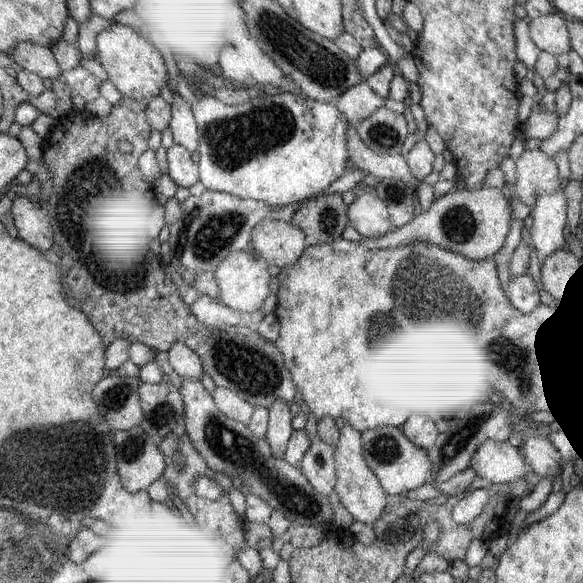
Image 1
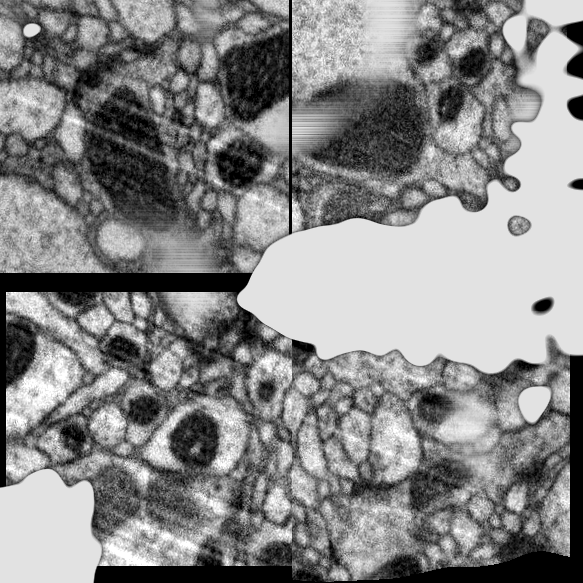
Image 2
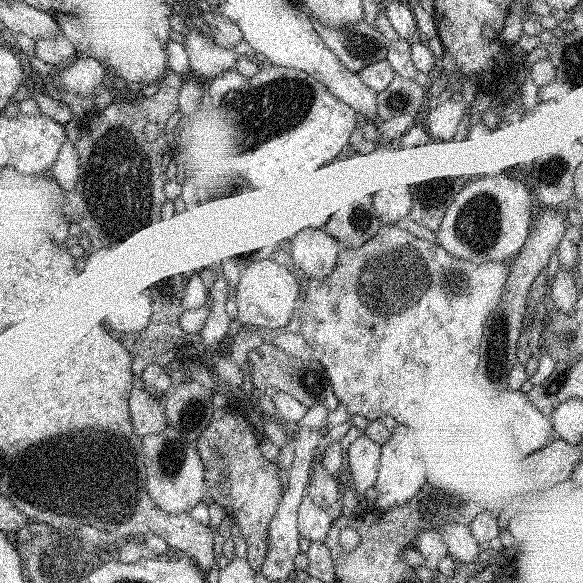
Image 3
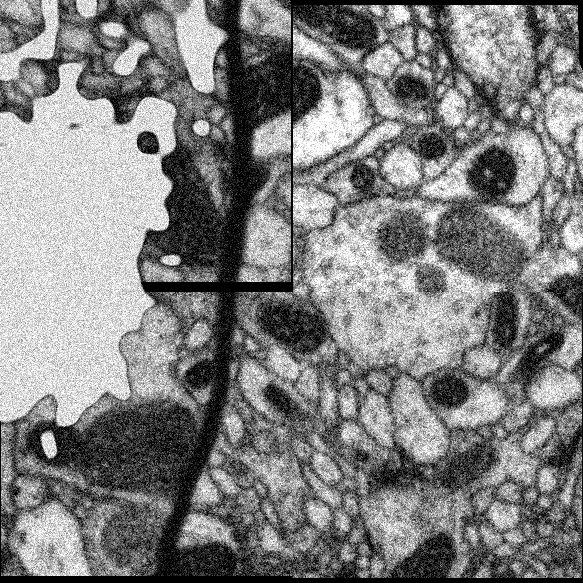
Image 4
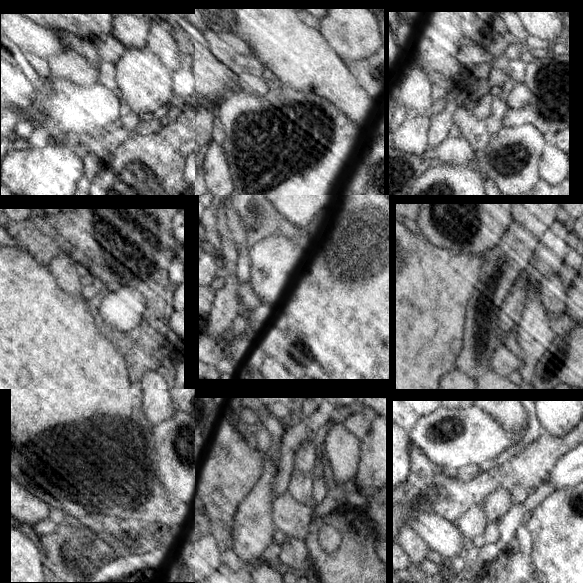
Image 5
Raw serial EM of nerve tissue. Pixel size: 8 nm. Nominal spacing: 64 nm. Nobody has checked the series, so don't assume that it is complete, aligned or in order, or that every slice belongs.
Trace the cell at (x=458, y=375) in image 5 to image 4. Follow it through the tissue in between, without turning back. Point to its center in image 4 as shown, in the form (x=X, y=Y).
(x=483, y=362)

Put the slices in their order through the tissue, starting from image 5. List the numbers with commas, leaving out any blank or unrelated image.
5, 3, 2, 4, 1

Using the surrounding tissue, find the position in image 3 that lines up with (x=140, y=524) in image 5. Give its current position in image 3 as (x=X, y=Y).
(x=117, y=535)

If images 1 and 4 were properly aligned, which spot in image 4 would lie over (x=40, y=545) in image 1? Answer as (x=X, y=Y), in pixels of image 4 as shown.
(x=150, y=528)

